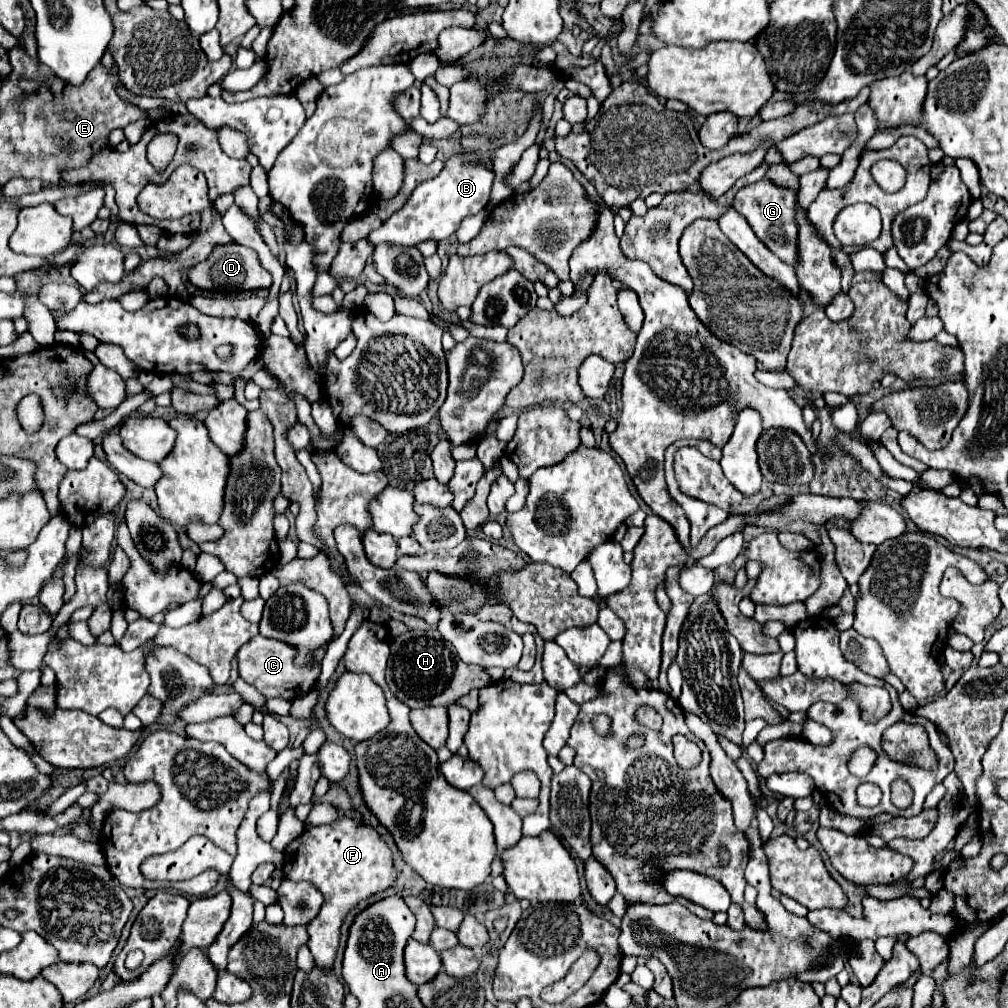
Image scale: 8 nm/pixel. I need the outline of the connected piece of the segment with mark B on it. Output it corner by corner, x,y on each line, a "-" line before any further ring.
462,150
452,154
436,178
422,182
412,192
410,200
404,204
404,208
398,214
394,214
380,228
368,234
370,242
374,244
394,242
402,246
416,246
422,240
450,238
458,230
464,218
474,216
486,208
490,198
492,178
494,178
494,172
486,166
486,160
480,158
476,152

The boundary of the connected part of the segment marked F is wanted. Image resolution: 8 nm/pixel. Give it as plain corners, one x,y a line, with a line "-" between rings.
350,818
336,820
336,824
328,826
308,828
300,838
292,840
284,850
284,876
294,882
306,880
314,884
324,896
320,912
306,926
310,936
308,948
316,964
322,968
332,968
340,940
340,926
348,910
360,900
394,886
396,880
392,852
380,840
380,834
374,828
362,826

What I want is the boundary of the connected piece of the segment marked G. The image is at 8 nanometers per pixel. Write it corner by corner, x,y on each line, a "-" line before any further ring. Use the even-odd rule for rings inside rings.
762,178
760,182
740,188
734,196
732,206
748,220
750,228
758,240
776,254
786,264
798,264
798,222
796,222
796,192
778,188
770,180

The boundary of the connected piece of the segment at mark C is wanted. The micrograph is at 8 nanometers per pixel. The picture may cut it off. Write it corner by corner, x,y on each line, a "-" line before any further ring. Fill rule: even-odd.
256,636
252,640
248,640
240,650
238,650
238,674
252,686
256,686
266,698
298,698
306,692
312,690
316,678
320,676
320,660
324,656
324,650
318,650
316,654
316,670
312,668
296,668
294,666
294,648
286,646
284,642
272,640
272,638
262,638

